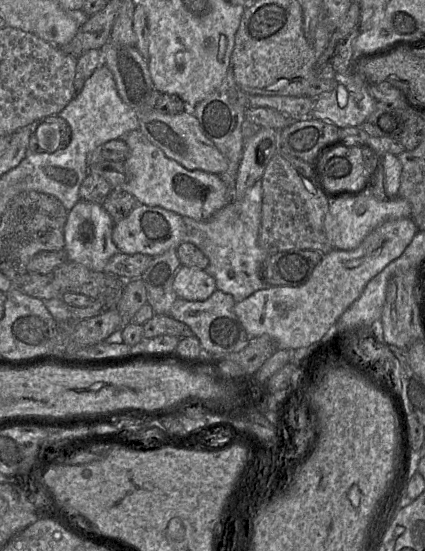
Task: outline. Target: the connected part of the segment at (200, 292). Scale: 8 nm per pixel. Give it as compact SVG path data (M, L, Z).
M181 265L173 280L177 297L189 301L202 301L217 290L214 277L207 269Z

